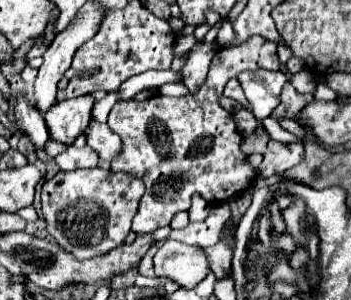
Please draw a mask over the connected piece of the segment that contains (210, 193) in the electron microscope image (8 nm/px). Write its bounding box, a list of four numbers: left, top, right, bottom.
[108,35,280,233]

